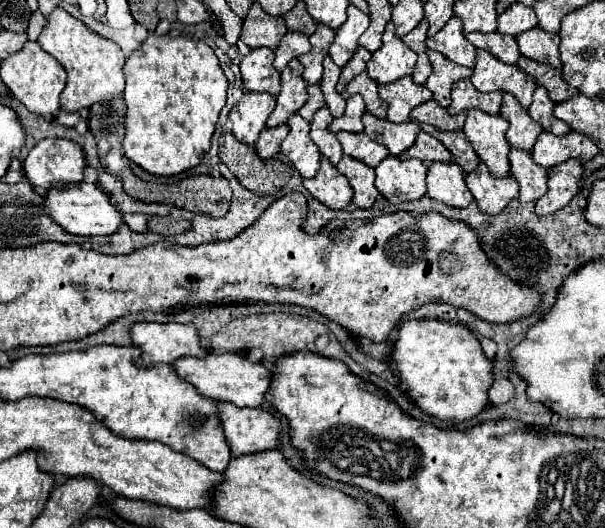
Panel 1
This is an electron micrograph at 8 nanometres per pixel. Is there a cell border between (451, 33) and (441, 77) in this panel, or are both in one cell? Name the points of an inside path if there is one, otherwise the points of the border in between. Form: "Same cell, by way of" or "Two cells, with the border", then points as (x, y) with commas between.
Two cells, with the border (428, 50), (438, 51), (439, 53), (441, 53), (441, 55), (447, 57), (449, 61), (452, 61), (457, 65), (472, 68)

